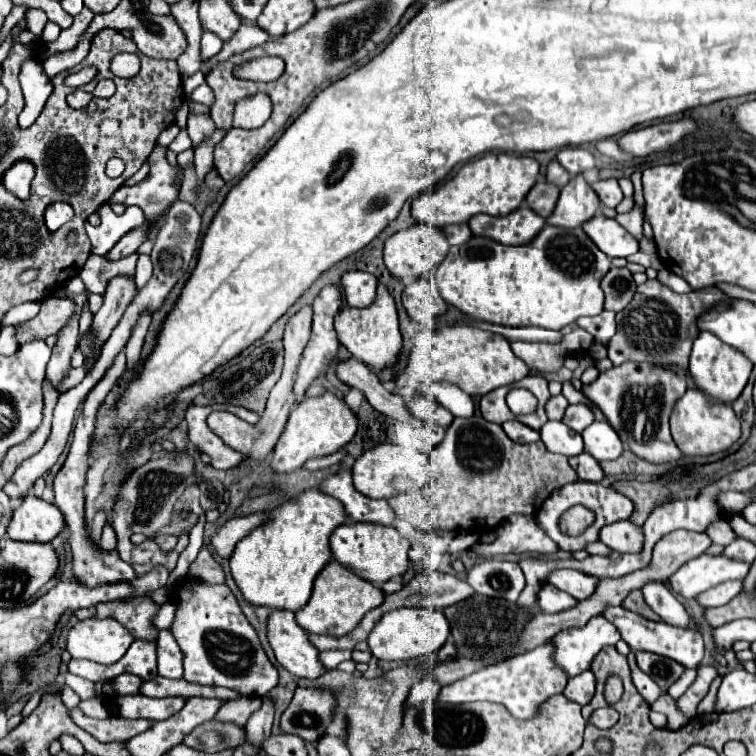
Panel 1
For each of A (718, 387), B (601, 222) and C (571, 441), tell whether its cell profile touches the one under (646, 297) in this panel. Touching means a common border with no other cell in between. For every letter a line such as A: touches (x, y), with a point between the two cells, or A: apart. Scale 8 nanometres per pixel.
A: touches (691, 349)
B: apart
C: apart

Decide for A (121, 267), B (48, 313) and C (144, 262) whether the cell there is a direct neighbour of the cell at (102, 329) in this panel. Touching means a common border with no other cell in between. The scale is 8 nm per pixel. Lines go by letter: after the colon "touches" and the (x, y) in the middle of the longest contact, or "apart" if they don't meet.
A: touches (113, 277)
B: apart
C: touches (134, 281)

